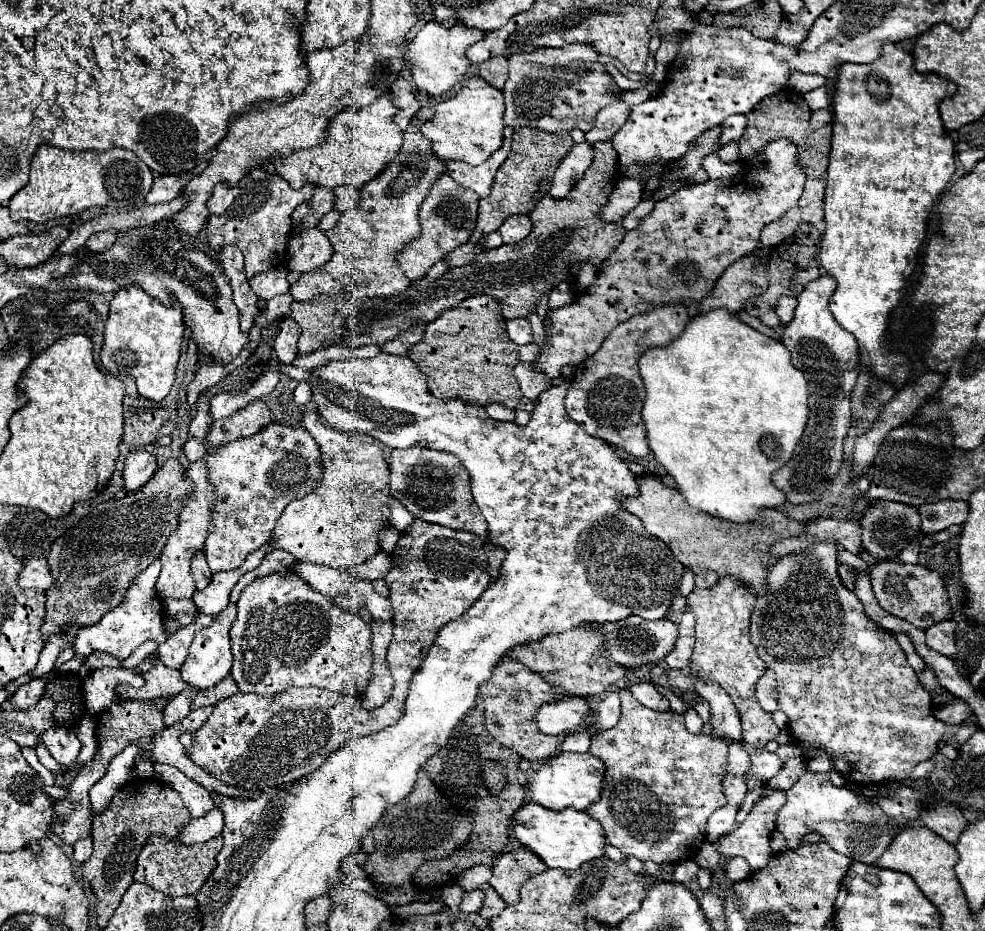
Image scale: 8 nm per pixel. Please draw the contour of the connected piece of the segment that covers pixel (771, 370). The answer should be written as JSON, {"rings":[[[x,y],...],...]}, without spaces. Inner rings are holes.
{"rings":[[[712,309],[704,315],[690,317],[684,331],[672,343],[668,343],[666,347],[652,347],[652,349],[644,351],[642,357],[640,357],[638,369],[640,369],[640,377],[644,379],[644,387],[646,387],[646,399],[644,399],[644,407],[642,407],[642,421],[644,421],[644,427],[646,427],[650,451],[654,453],[656,461],[674,477],[680,493],[688,499],[688,503],[692,507],[696,507],[700,511],[706,511],[706,513],[710,513],[714,517],[720,517],[720,519],[746,523],[746,521],[756,519],[762,509],[774,509],[774,507],[786,503],[784,493],[772,485],[770,477],[772,477],[772,471],[780,469],[792,457],[794,447],[798,445],[798,441],[804,433],[808,413],[810,413],[808,411],[808,393],[810,391],[808,391],[808,381],[806,381],[804,373],[798,371],[790,363],[790,353],[780,341],[758,333],[756,329],[742,323],[736,315],[732,315],[726,309]]]}

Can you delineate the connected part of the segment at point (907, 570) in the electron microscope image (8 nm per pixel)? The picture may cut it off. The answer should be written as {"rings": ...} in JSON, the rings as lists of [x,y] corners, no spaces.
{"rings":[[[896,559],[878,561],[870,565],[870,581],[872,581],[874,597],[878,599],[884,610],[896,617],[906,619],[920,629],[928,627],[928,617],[930,617],[930,627],[952,617],[944,579],[934,569],[922,565],[906,565]]]}

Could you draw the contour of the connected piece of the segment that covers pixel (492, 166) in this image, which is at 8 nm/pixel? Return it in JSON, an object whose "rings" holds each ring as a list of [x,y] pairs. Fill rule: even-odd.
{"rings":[[[504,127],[504,145],[494,155],[490,155],[486,163],[476,165],[476,167],[468,163],[446,163],[446,173],[462,187],[476,191],[480,197],[488,197],[494,183],[494,175],[510,153],[512,133],[514,133],[512,127]]]}

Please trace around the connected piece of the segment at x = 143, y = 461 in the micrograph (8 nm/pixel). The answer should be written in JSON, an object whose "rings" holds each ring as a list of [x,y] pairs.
{"rings":[[[140,449],[136,453],[130,453],[126,457],[126,467],[124,467],[124,489],[126,491],[136,491],[142,485],[148,483],[148,479],[154,475],[158,469],[156,457],[150,455],[148,451]]]}

